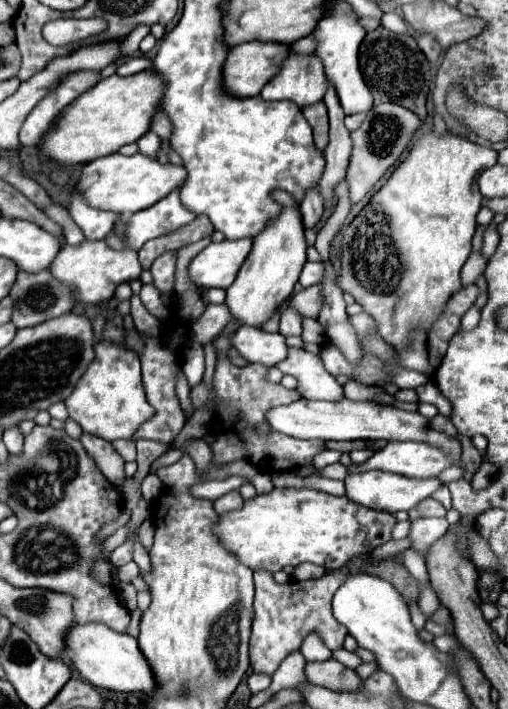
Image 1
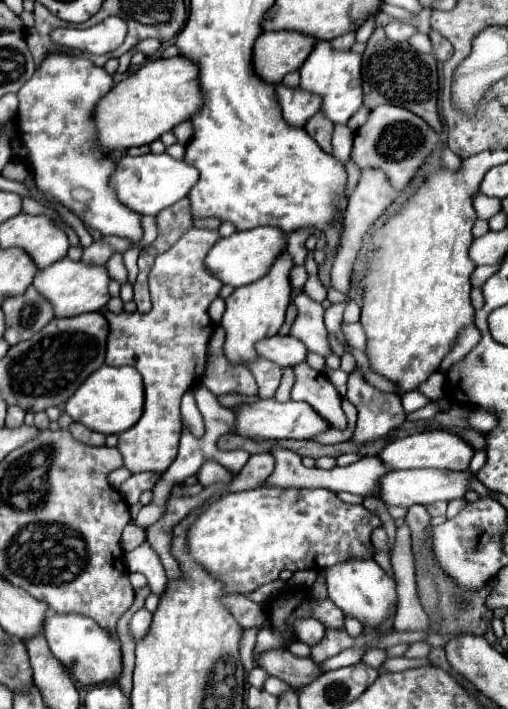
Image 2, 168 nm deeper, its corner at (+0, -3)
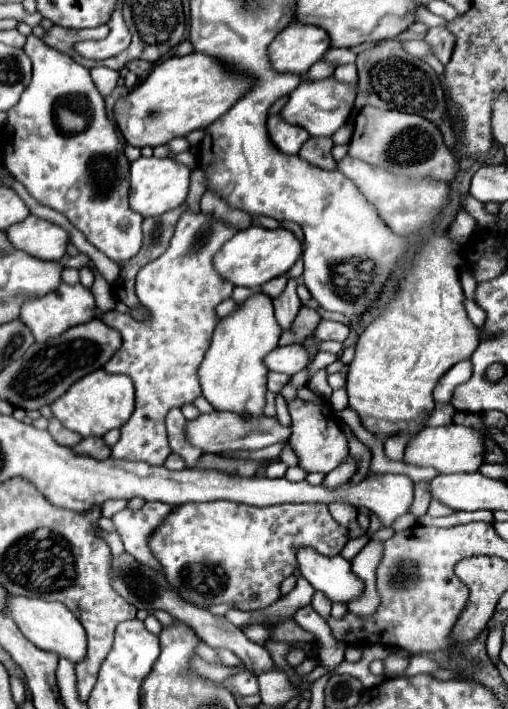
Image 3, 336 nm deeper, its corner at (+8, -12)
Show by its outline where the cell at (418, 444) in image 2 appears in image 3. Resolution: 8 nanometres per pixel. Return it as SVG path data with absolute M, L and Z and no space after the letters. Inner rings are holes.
M446 424L438 428L422 428L420 432L416 432L406 444L402 462L410 466L430 466L436 468L440 474L456 474L456 472L476 472L478 466L482 464L482 454L484 454L482 436L474 428Z

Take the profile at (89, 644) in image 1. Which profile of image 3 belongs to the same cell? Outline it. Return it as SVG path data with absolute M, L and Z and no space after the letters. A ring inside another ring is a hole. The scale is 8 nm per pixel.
M10 596L8 604L8 614L10 618L18 624L22 634L40 650L44 652L54 652L58 658L70 660L74 666L86 660L86 634L78 618L72 616L64 604L54 604L54 602L42 602L42 600L30 600L24 596Z

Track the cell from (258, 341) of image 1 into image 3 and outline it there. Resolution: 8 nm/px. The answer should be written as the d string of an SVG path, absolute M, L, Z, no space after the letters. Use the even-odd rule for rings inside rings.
M300 344L292 346L278 346L266 354L264 364L272 372L282 372L288 376L298 374L308 364L308 352Z

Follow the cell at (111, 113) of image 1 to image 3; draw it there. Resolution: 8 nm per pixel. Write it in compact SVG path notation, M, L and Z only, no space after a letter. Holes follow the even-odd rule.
M192 52L192 54L186 54L186 56L172 56L172 58L156 64L152 68L152 72L144 80L140 80L140 84L132 92L122 96L114 104L114 120L116 120L124 140L130 146L136 146L136 148L152 146L152 148L156 148L156 146L166 144L172 138L186 136L188 132L202 130L202 128L210 126L226 110L230 110L230 106L238 98L242 98L242 94L250 88L250 84L252 84L250 78L220 66L216 60L212 60L210 56L204 56L200 52Z

